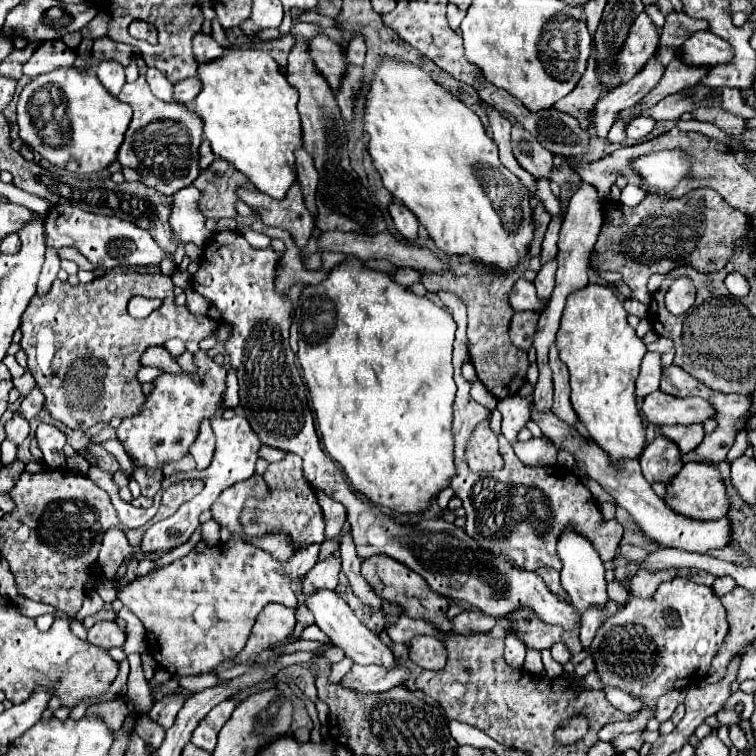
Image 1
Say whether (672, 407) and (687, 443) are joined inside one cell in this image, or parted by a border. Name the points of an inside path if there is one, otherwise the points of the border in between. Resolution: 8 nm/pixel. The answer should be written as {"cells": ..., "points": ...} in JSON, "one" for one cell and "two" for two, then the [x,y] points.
{"cells":"two","points":[[657,428],[664,425],[691,425],[702,423]]}

